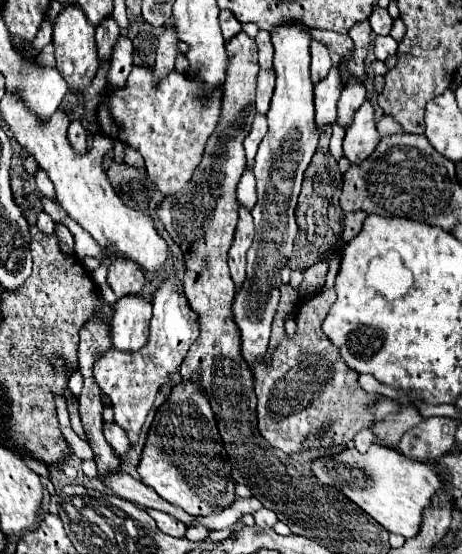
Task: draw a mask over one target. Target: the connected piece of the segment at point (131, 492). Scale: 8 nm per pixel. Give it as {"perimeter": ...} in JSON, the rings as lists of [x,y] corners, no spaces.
{"perimeter":[[[121,471],[121,473],[109,473],[107,477],[105,475],[99,475],[99,479],[119,497],[127,499],[127,501],[133,501],[135,505],[139,507],[151,507],[151,509],[157,509],[157,511],[165,511],[173,517],[177,517],[179,521],[183,521],[185,525],[193,525],[193,517],[189,517],[183,509],[167,503],[165,499],[161,499],[155,489],[147,487],[145,483],[133,479],[129,473]]]}

